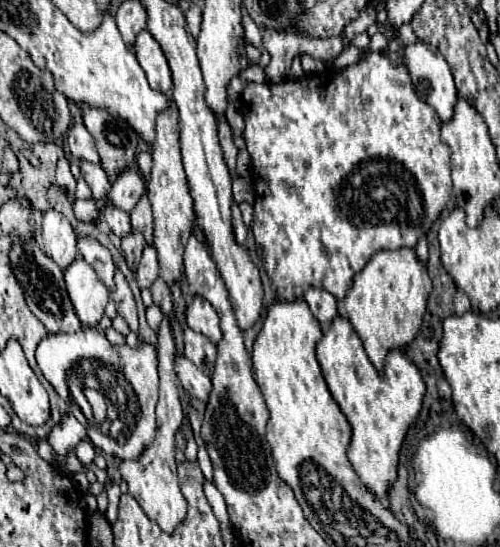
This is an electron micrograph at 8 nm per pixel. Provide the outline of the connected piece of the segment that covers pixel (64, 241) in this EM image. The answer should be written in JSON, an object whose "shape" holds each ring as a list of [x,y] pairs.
{"shape":[[[49,210],[43,214],[43,242],[45,254],[51,256],[61,270],[75,260],[77,234],[61,212]]]}

